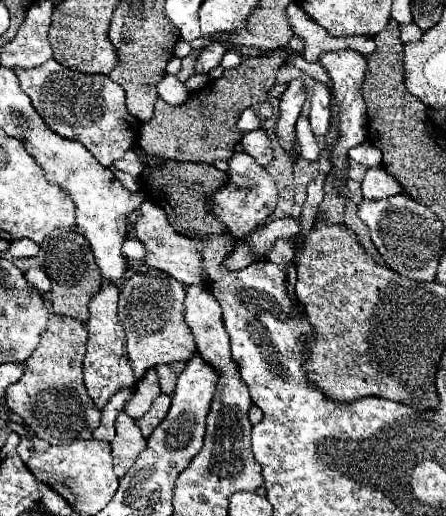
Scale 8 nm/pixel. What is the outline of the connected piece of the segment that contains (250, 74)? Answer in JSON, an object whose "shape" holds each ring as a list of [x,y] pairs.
{"shape":[[[275,51],[259,57],[243,57],[237,67],[225,69],[223,75],[203,89],[193,91],[181,107],[171,107],[163,99],[155,103],[155,115],[151,121],[143,123],[139,145],[147,155],[157,159],[175,159],[175,161],[195,161],[213,165],[215,159],[227,161],[233,155],[235,145],[241,139],[241,133],[233,131],[243,109],[263,103],[275,85],[279,67],[287,61],[285,51]]]}

